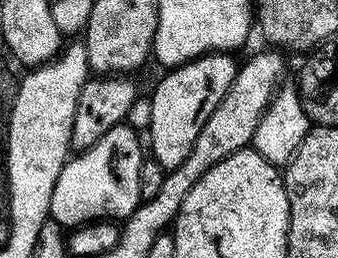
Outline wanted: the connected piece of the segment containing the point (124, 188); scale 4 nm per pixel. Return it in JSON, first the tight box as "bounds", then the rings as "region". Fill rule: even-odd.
{"bounds":[51,123,144,226],"region":[[[125,123],[118,124],[108,130],[96,146],[66,161],[60,170],[60,178],[56,178],[56,190],[52,190],[51,220],[63,226],[122,222],[138,209],[144,144],[138,141],[132,129],[126,127]]]}

